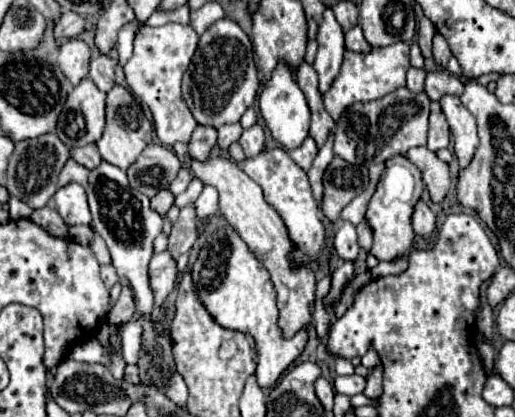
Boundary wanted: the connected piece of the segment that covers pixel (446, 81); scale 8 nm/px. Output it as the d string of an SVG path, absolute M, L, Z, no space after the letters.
M447 70L441 72L429 72L427 80L425 80L425 92L431 100L439 100L443 94L455 94L461 96L463 94L463 80L449 74Z

